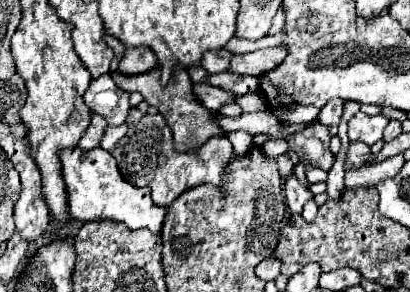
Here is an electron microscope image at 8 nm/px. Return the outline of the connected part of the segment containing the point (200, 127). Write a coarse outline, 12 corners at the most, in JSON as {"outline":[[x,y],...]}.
{"outline":[[179,66],[165,86],[161,68],[111,78],[139,92],[173,128],[177,150],[223,134]]}

